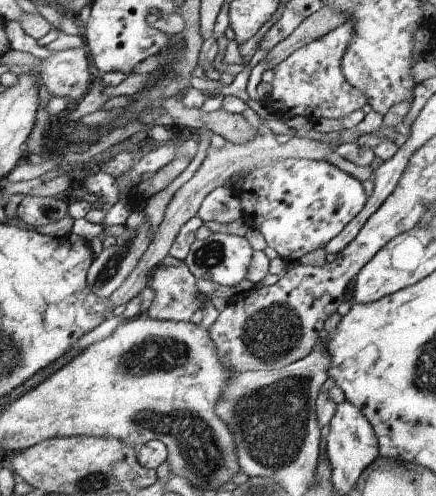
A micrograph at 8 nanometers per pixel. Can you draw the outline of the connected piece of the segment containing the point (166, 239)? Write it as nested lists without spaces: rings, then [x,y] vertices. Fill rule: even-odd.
[[[262,121],[262,127],[264,131],[260,129],[259,137],[257,137],[254,143],[248,142],[245,144],[235,145],[228,142],[222,149],[208,148],[207,156],[200,165],[199,169],[194,173],[194,176],[186,181],[176,191],[176,193],[171,198],[169,204],[165,210],[165,217],[161,225],[152,239],[152,243],[146,248],[144,255],[138,261],[136,269],[132,271],[132,275],[112,293],[108,298],[108,301],[112,303],[112,307],[118,307],[118,305],[126,304],[134,295],[142,293],[144,288],[147,287],[148,276],[152,271],[162,263],[167,255],[169,255],[170,248],[174,243],[178,233],[180,233],[181,227],[188,221],[192,219],[194,215],[197,215],[197,211],[204,201],[204,198],[218,186],[224,186],[224,183],[228,181],[236,173],[242,171],[242,169],[250,169],[252,163],[267,163],[270,159],[288,159],[288,158],[298,158],[298,159],[310,159],[310,160],[324,160],[328,155],[332,154],[335,145],[330,143],[324,143],[324,141],[315,141],[308,138],[297,138],[293,137],[286,143],[279,143],[274,138],[274,134],[270,129],[266,129],[266,121]]]

